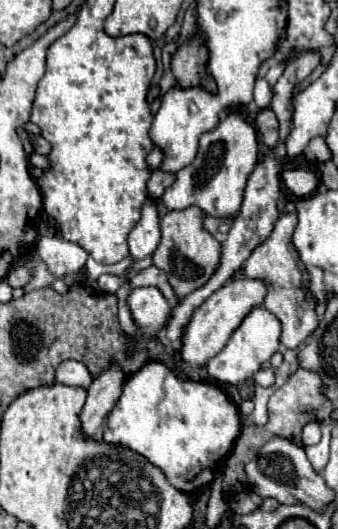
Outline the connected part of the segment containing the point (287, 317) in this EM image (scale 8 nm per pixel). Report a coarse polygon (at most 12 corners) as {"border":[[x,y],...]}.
{"border":[[296,213],[280,215],[244,263],[262,305],[296,349],[316,331],[318,303],[292,243]]}

